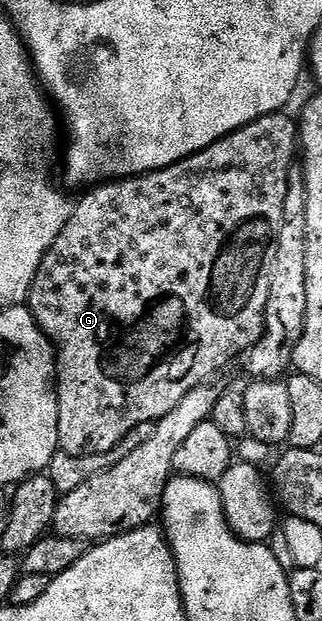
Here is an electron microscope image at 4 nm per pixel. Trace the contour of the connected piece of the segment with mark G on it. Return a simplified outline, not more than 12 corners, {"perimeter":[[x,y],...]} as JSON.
{"perimeter":[[299,124],[76,201],[27,307],[100,456],[265,329]]}

